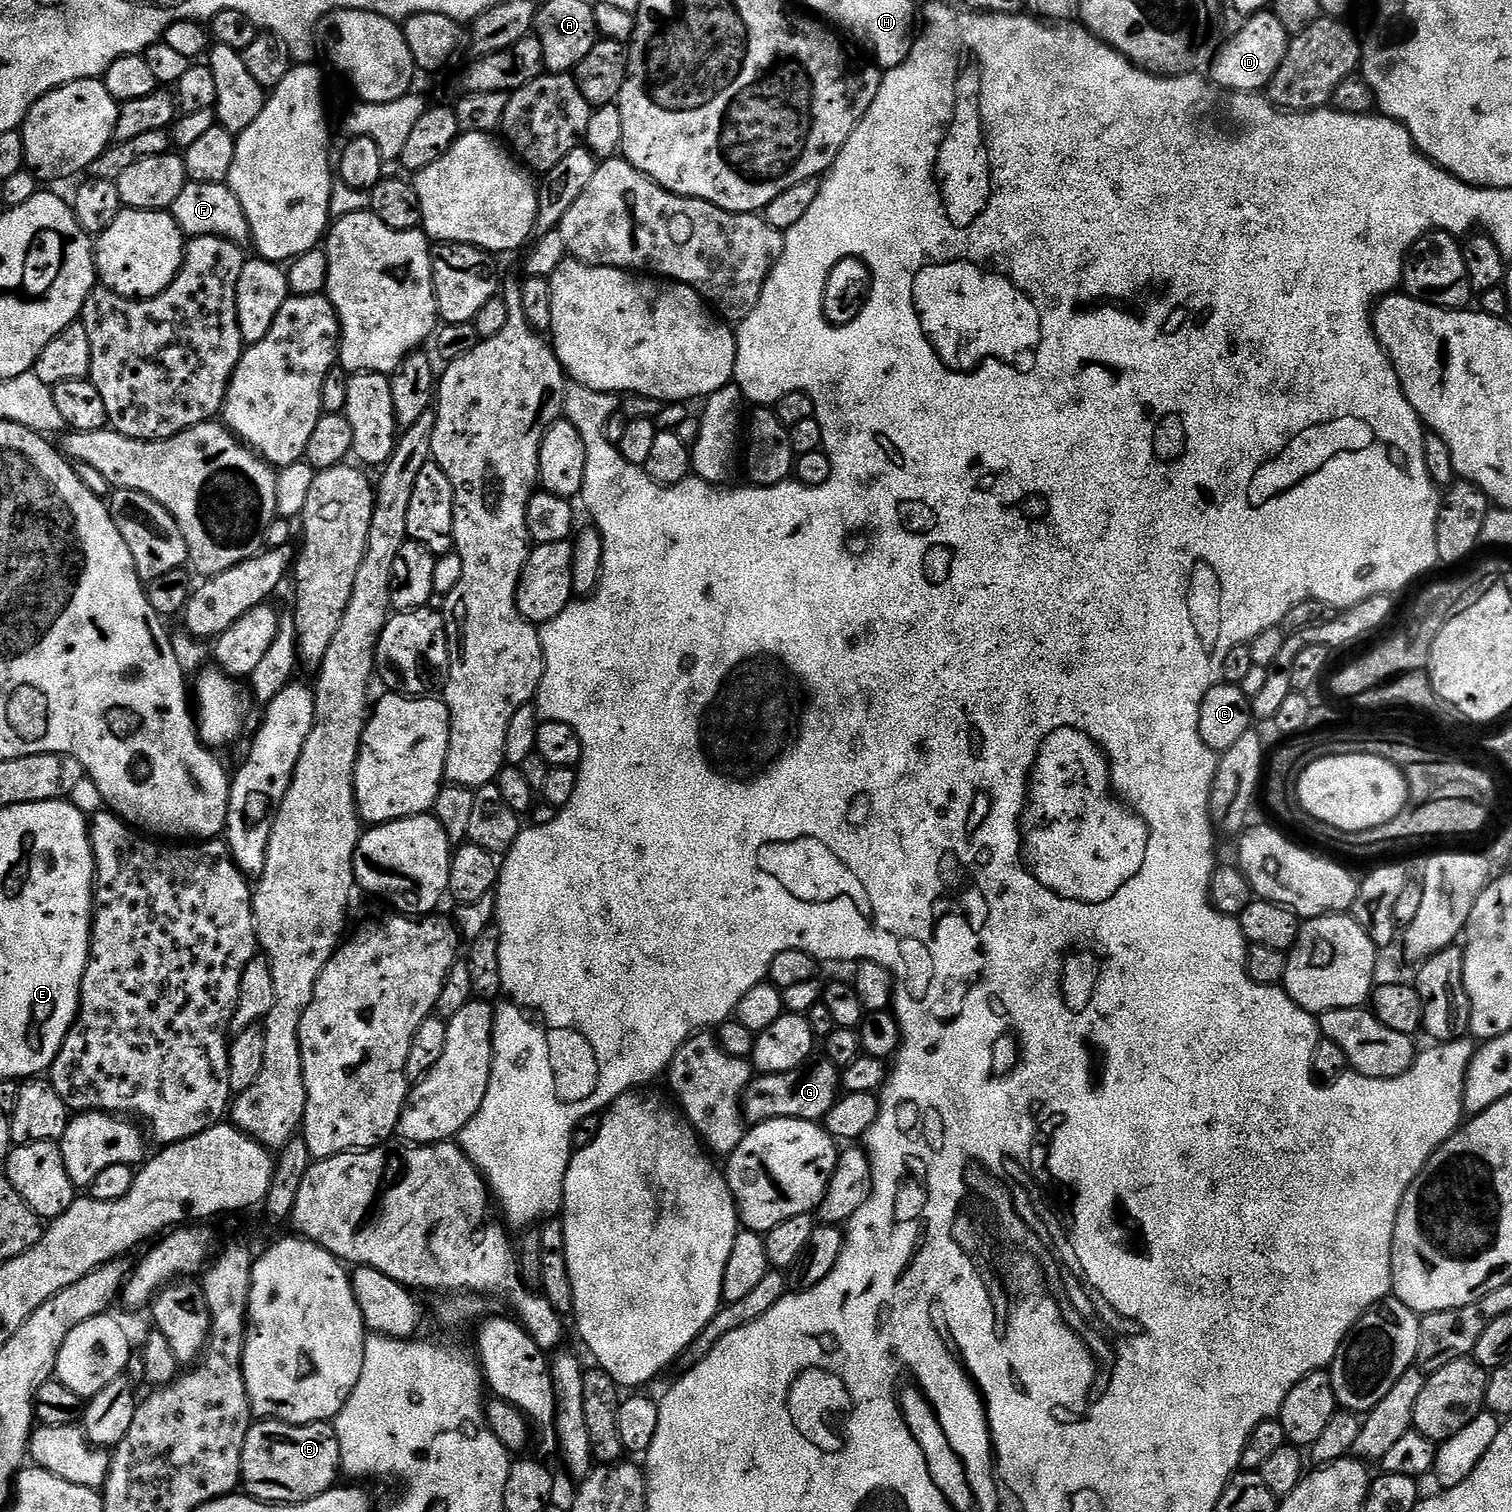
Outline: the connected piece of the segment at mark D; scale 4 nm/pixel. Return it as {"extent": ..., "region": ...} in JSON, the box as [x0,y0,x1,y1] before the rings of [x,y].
{"extent":[1210,10,1290,94],"region":[[[1271,10],[1256,13],[1243,21],[1244,25],[1229,38],[1210,61],[1210,80],[1213,85],[1225,88],[1228,94],[1256,94],[1267,89],[1278,66],[1288,53],[1290,33],[1278,22]]]}

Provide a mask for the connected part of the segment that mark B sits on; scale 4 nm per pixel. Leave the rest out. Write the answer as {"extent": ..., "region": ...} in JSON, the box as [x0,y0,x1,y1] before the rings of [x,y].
{"extent":[240,1420,341,1504],"region":[[[260,1420],[253,1423],[252,1429],[246,1434],[246,1442],[242,1446],[242,1466],[240,1474],[242,1477],[242,1488],[247,1495],[263,1500],[270,1504],[301,1504],[307,1500],[312,1500],[322,1493],[328,1492],[337,1483],[336,1475],[341,1475],[340,1467],[340,1447],[338,1446],[338,1438],[336,1437],[336,1429],[331,1423],[321,1422],[318,1424],[283,1424],[280,1420]]]}

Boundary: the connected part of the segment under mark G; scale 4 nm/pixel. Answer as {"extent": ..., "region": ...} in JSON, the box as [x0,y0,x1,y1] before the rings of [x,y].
{"extent":[742,1058,842,1125],"region":[[[813,1058],[786,1074],[757,1075],[744,1093],[742,1111],[745,1125],[761,1124],[778,1118],[823,1121],[842,1095],[840,1073],[841,1069],[835,1068],[827,1058]]]}

